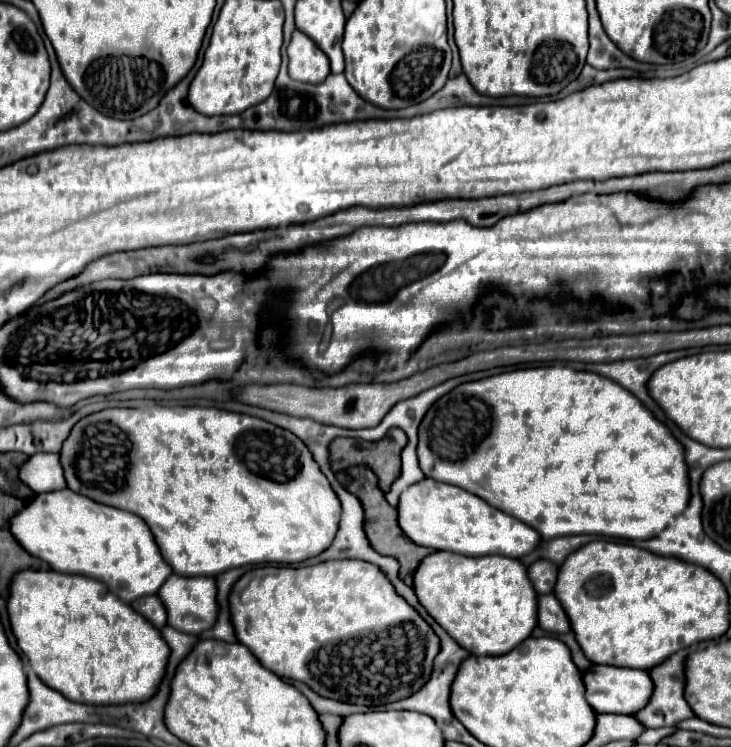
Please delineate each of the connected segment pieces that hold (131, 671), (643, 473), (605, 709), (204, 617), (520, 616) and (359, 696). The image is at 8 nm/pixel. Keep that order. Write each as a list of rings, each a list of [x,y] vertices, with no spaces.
[[[20,571],[14,575],[12,585],[10,585],[10,599],[8,599],[8,613],[10,613],[10,625],[12,631],[18,639],[18,645],[22,649],[22,653],[30,659],[32,669],[36,671],[36,675],[48,685],[54,687],[56,691],[60,691],[62,695],[66,695],[66,699],[76,701],[76,703],[86,703],[86,705],[120,705],[120,703],[144,703],[148,699],[152,699],[158,691],[160,681],[166,675],[166,667],[168,667],[168,659],[170,659],[170,647],[164,641],[162,633],[142,615],[138,615],[138,611],[132,609],[130,603],[124,603],[122,599],[118,599],[114,593],[106,591],[106,585],[100,581],[94,581],[92,577],[80,577],[80,575],[68,575],[68,573],[58,573],[58,571]]]
[[[550,365],[550,367],[536,367],[536,369],[516,369],[500,375],[492,375],[480,381],[458,385],[454,391],[446,393],[442,399],[438,399],[420,425],[420,441],[418,441],[418,459],[420,467],[426,473],[426,477],[450,485],[458,485],[486,503],[494,505],[500,511],[506,511],[508,515],[524,521],[526,525],[534,527],[542,539],[550,541],[554,537],[566,535],[606,535],[606,537],[618,537],[618,539],[650,539],[656,537],[666,525],[674,523],[676,515],[686,509],[686,503],[690,499],[690,477],[688,477],[688,463],[686,463],[686,449],[684,445],[674,439],[672,431],[658,421],[644,405],[642,401],[632,395],[628,389],[618,385],[616,381],[602,377],[598,373],[588,371],[576,371],[566,365]]]
[[[594,665],[588,673],[584,673],[584,685],[586,685],[586,699],[590,701],[596,713],[634,715],[632,711],[644,709],[654,693],[654,683],[646,671],[632,671],[612,665]]]
[[[170,575],[170,579],[160,587],[158,597],[168,609],[168,625],[190,635],[200,635],[214,627],[218,619],[218,601],[216,601],[216,579],[214,577],[194,577],[186,579],[182,575]]]
[[[448,551],[432,553],[420,563],[414,575],[414,591],[420,603],[428,609],[428,613],[456,639],[460,647],[464,647],[472,655],[504,655],[510,649],[516,649],[524,639],[528,639],[534,627],[538,625],[536,619],[538,593],[534,591],[534,585],[528,579],[526,565],[512,557],[502,555],[466,557]]]
[[[358,559],[326,561],[326,563],[318,563],[318,565],[306,565],[306,567],[256,567],[256,569],[248,571],[234,585],[234,589],[230,593],[230,611],[232,611],[232,623],[236,629],[238,641],[244,643],[246,647],[250,647],[250,651],[258,657],[258,661],[264,667],[268,667],[270,671],[274,671],[280,677],[288,677],[288,679],[306,683],[318,695],[338,699],[344,703],[380,707],[386,703],[408,699],[410,695],[414,695],[428,683],[432,669],[434,669],[434,657],[440,653],[440,639],[434,633],[434,629],[422,619],[422,615],[414,607],[410,607],[406,603],[406,599],[402,599],[394,591],[394,587],[386,579],[386,573],[380,567],[376,567],[374,563],[366,563],[366,561],[358,561]]]

